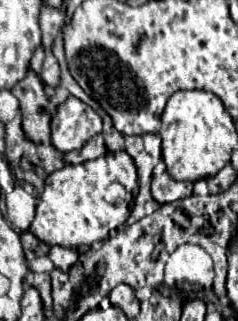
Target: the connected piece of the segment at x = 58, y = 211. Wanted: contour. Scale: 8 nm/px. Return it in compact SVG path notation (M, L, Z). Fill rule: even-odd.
M107 152L97 160L89 160L77 166L65 164L61 170L47 176L45 192L39 196L37 214L31 222L29 232L47 246L81 248L91 246L95 242L103 242L113 228L125 224L131 212L131 202L135 198L135 188L137 168L127 152ZM113 182L123 184L123 188L127 190L123 202L105 202L105 192Z

